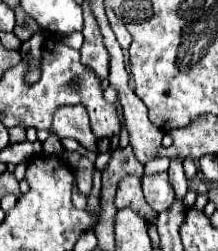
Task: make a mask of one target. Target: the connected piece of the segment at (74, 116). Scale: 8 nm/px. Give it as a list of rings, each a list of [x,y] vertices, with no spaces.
[[[61,107],[55,111],[53,133],[59,137],[73,137],[81,143],[81,147],[97,151],[97,137],[89,127],[87,111],[83,111],[83,107]]]

